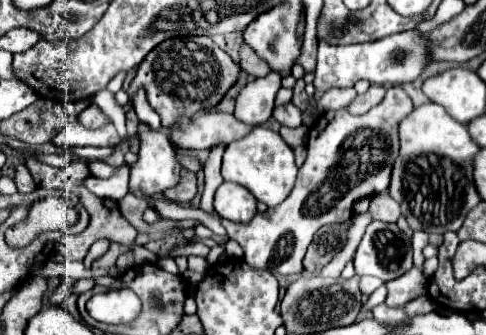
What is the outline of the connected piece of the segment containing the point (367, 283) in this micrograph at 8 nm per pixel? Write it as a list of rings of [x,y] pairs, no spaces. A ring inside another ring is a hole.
[[[361,277],[361,281],[359,281],[359,289],[363,295],[371,295],[381,285],[383,285],[383,281],[375,279],[375,277]]]

